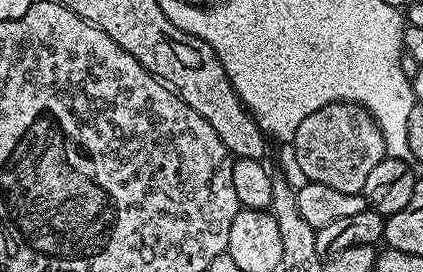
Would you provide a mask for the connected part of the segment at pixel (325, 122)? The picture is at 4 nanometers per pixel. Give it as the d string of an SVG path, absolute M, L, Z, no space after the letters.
M330 103L309 114L297 126L291 143L307 180L345 193L361 194L370 171L387 158L384 135L376 120L367 109L355 103Z

